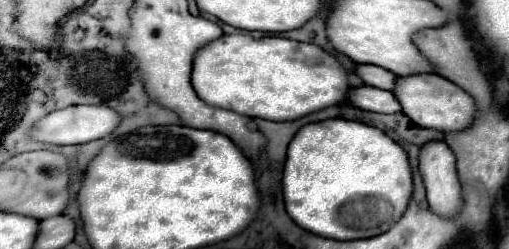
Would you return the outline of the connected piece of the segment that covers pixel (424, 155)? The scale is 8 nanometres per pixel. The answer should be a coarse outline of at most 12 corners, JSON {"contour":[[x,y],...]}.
{"contour":[[426,142],[418,170],[430,210],[462,206],[456,158],[444,142]]}

